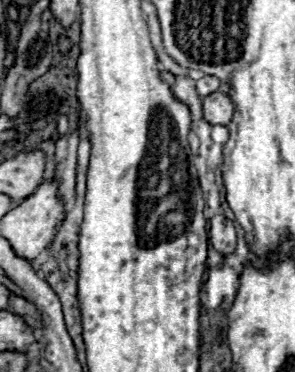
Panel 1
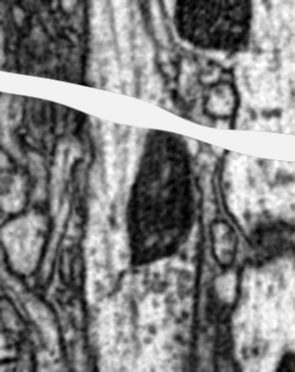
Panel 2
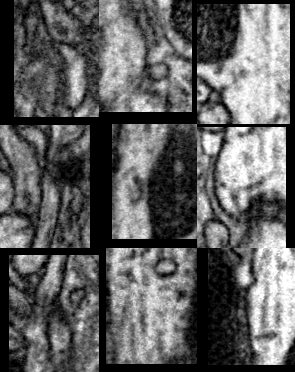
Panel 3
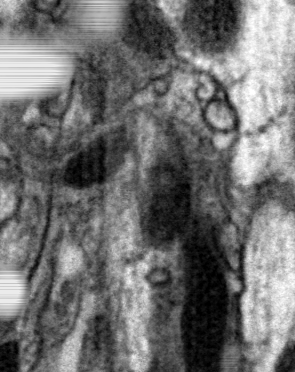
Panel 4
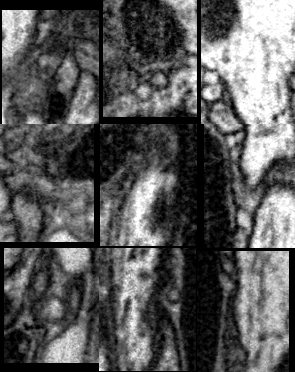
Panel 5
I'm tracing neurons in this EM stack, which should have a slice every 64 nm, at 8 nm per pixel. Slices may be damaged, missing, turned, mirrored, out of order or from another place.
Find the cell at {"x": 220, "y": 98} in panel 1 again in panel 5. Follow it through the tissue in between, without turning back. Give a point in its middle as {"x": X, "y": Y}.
{"x": 223, "y": 116}

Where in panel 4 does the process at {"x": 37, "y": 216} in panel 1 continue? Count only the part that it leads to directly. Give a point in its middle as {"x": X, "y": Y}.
{"x": 12, "y": 244}

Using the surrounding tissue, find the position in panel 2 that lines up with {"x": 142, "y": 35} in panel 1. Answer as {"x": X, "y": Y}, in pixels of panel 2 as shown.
{"x": 144, "y": 28}

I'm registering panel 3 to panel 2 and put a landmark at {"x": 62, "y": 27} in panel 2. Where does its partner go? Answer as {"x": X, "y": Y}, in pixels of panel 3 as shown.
{"x": 73, "y": 25}

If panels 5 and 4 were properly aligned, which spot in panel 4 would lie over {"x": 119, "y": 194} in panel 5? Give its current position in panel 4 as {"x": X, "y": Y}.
{"x": 118, "y": 196}

